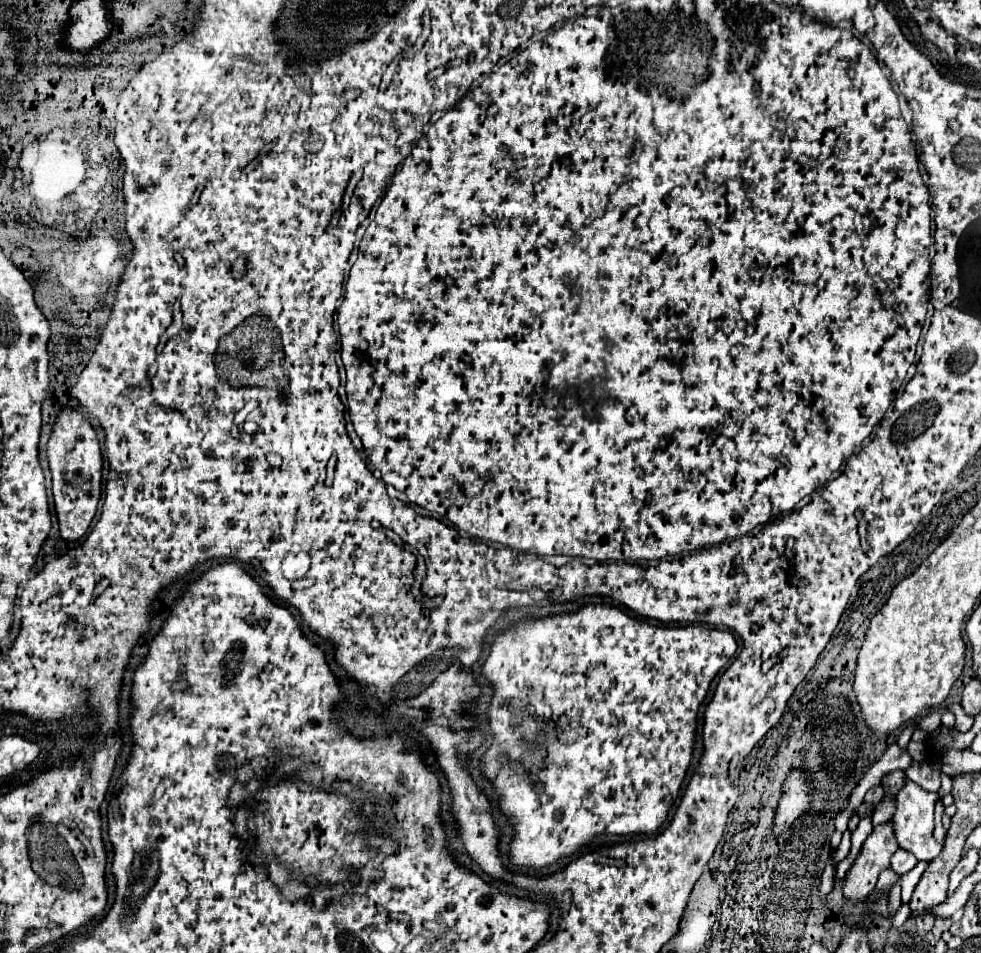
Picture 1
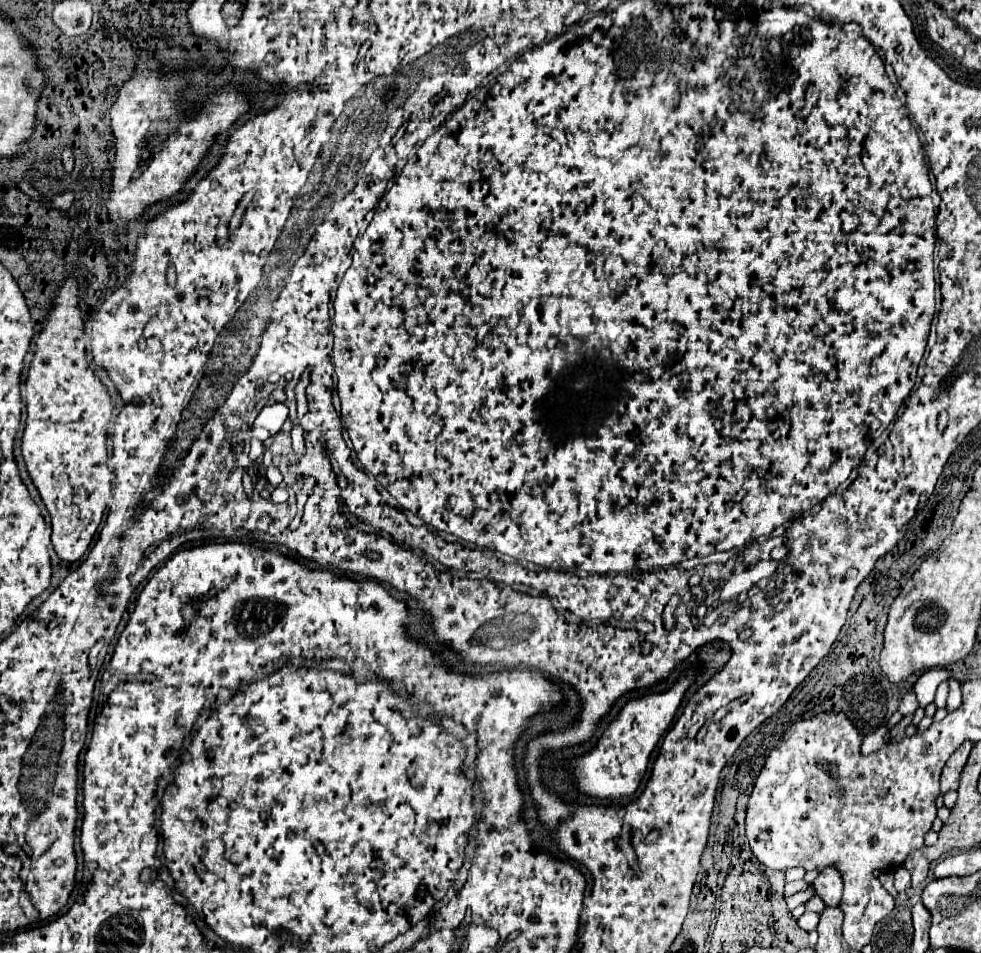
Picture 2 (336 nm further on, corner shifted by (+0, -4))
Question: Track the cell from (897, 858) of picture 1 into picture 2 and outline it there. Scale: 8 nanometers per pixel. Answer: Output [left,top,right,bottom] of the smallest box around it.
[894,867,910,893]

